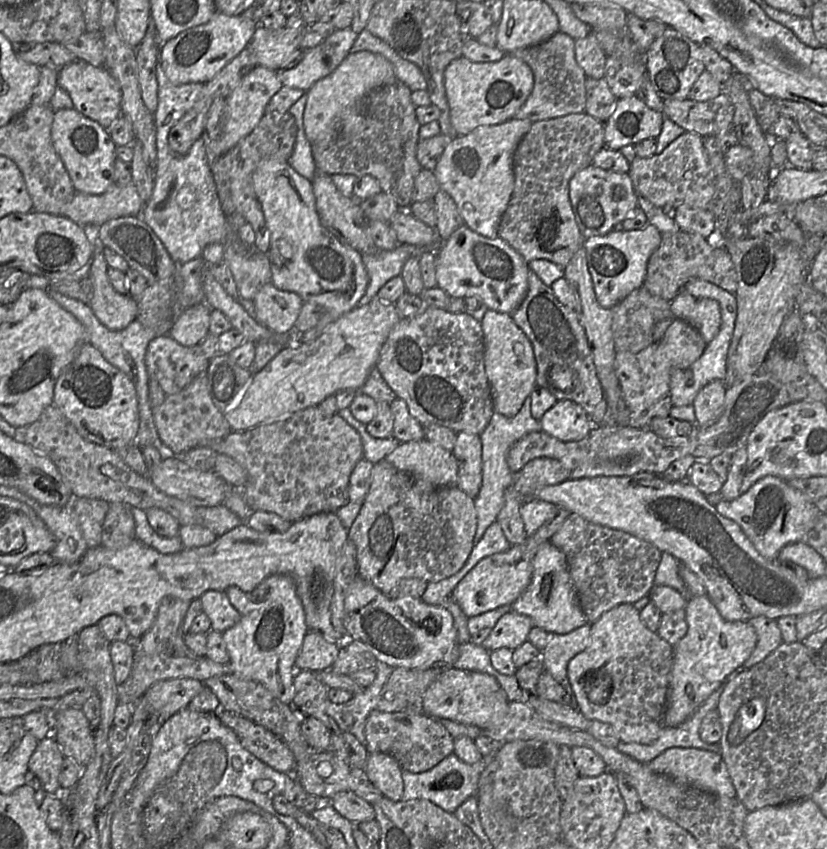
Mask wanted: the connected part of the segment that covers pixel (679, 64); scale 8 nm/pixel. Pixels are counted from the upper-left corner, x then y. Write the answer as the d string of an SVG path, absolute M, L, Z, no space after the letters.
M668 26L644 52L644 56L647 76L654 91L662 100L688 99L693 84L705 71L700 45Z

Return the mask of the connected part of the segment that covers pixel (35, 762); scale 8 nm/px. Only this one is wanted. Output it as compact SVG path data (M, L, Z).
M51 734L38 741L28 768L41 781L47 795L56 795L60 791L59 775L65 756Z

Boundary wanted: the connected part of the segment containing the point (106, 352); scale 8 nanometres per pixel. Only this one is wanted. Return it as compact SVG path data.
M47 291L61 307L70 312L84 327L87 342L92 344L103 357L113 366L124 372L133 382L138 399L140 425L136 436L136 444L141 448L145 445L157 445L158 433L154 424L152 410L149 406L148 373L145 364L145 355L148 344L157 337L156 332L144 327L137 320L132 321L125 329L113 331L106 328L95 316L89 304L68 297L60 292Z

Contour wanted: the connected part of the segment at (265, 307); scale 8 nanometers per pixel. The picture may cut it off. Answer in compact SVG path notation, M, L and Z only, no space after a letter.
M273 282L265 284L253 299L255 320L277 334L294 329L304 304L297 293L277 288Z

